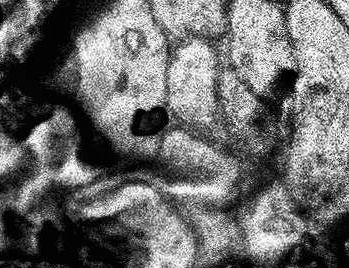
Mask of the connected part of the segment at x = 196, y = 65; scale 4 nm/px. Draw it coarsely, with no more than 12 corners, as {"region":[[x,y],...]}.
{"region":[[209,41],[175,43],[165,111],[183,129],[220,124],[218,56]]}

